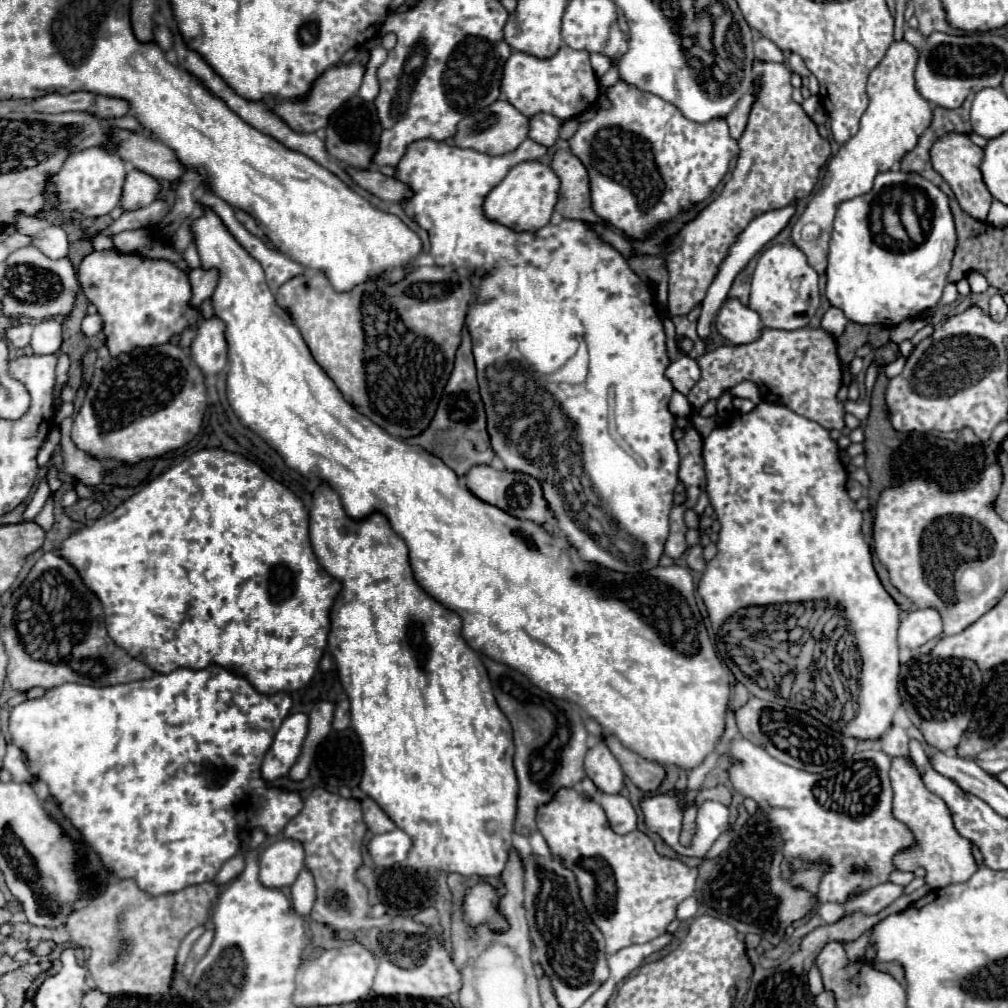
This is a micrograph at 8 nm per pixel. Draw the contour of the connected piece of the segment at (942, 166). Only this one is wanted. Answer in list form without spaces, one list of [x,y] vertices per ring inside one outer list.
[[[945,134],[943,138],[939,138],[933,148],[931,148],[931,162],[933,162],[933,168],[943,176],[943,180],[951,186],[959,206],[969,214],[973,216],[975,220],[981,220],[985,222],[987,220],[987,212],[991,208],[991,202],[993,202],[993,196],[991,192],[987,190],[985,182],[983,182],[983,176],[981,176],[981,160],[983,160],[983,148],[975,146],[967,134]]]

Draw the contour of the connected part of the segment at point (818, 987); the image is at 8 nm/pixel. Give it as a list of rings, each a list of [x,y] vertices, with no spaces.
[[[813,966],[811,972],[809,972],[809,988],[811,988],[813,996],[823,992],[823,980],[821,980],[821,972],[819,972],[817,966]]]

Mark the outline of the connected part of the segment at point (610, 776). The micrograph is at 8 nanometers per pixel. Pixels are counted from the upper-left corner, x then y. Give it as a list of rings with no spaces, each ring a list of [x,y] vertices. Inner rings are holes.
[[[599,742],[587,752],[585,774],[605,794],[617,794],[623,788],[623,770],[605,742]]]

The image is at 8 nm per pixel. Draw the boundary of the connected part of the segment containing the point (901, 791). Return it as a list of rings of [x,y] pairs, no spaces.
[[[893,758],[889,776],[891,776],[891,788],[893,788],[893,814],[895,814],[895,818],[905,822],[915,836],[915,844],[895,856],[897,870],[913,872],[915,868],[923,866],[927,870],[925,884],[931,890],[959,884],[959,882],[965,882],[967,878],[971,878],[979,868],[973,858],[973,844],[955,830],[947,804],[923,786],[919,772],[915,770],[915,766],[911,762],[907,762],[907,758]]]

